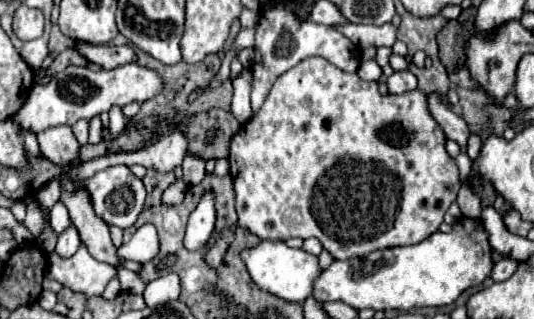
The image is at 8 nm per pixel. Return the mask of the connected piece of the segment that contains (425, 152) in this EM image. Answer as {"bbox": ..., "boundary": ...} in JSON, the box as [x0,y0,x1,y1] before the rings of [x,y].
{"bbox":[229,56,461,260],"boundary":[[[321,56],[305,58],[277,78],[275,86],[271,88],[257,116],[247,120],[241,126],[239,134],[235,134],[235,138],[231,140],[229,162],[231,162],[235,192],[237,192],[235,206],[239,214],[239,226],[257,234],[261,240],[287,240],[291,236],[301,236],[301,238],[315,236],[323,244],[323,248],[337,260],[349,260],[355,256],[367,256],[383,248],[409,246],[409,244],[423,242],[427,236],[431,236],[439,228],[439,224],[443,222],[443,214],[447,212],[451,202],[457,198],[457,192],[461,188],[457,164],[445,150],[445,134],[439,130],[437,122],[431,118],[427,110],[425,94],[421,90],[413,90],[399,96],[393,96],[393,94],[381,96],[377,90],[377,82],[363,82],[357,74],[341,72]]]}

